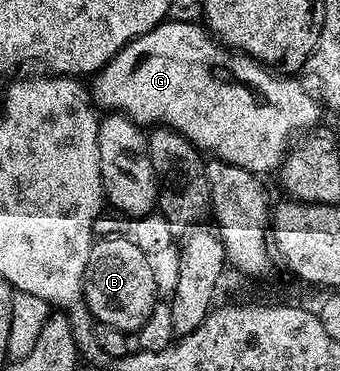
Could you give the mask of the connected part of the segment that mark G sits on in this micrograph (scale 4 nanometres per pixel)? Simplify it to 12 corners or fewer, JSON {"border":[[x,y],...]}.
{"border":[[165,21],[90,83],[263,176],[317,96],[200,23]]}

